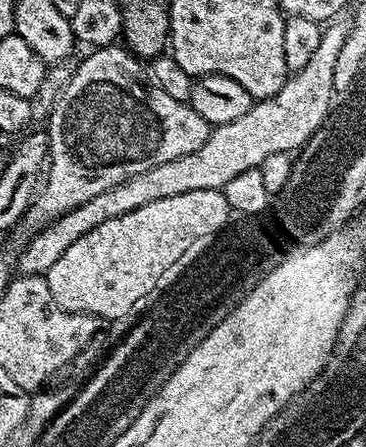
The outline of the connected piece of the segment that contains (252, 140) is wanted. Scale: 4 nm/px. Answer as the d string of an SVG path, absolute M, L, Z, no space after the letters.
M334 18L324 25L319 46L315 54L311 54L307 66L286 80L274 96L254 102L251 110L235 118L235 122L216 125L199 150L171 158L171 162L162 162L160 166L151 166L151 170L143 170L143 174L135 174L135 178L127 178L127 182L119 182L119 186L111 186L111 190L95 194L95 198L83 202L83 206L75 206L75 210L55 218L55 222L32 233L25 249L20 249L16 271L23 276L44 276L51 266L55 266L55 262L59 262L59 258L63 258L63 253L72 244L83 238L83 234L95 230L95 226L103 226L103 222L111 222L111 218L131 214L131 210L159 202L159 198L191 194L191 190L224 190L227 182L243 174L243 170L259 168L263 158L279 151L293 154L302 149L331 112L329 99L335 95L332 74L350 29L350 21L343 19Z

